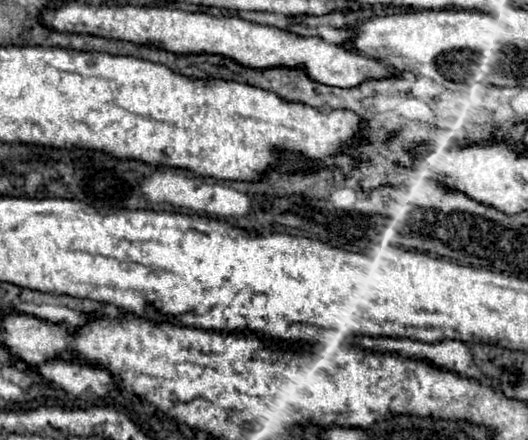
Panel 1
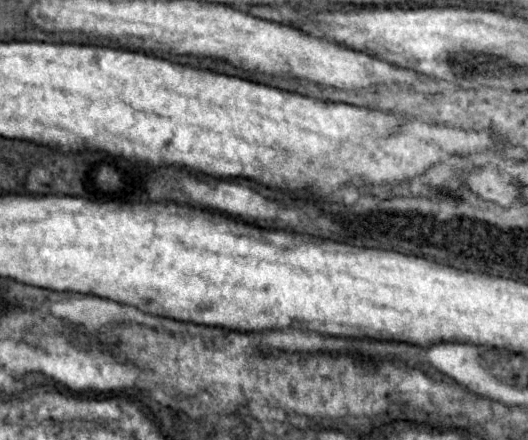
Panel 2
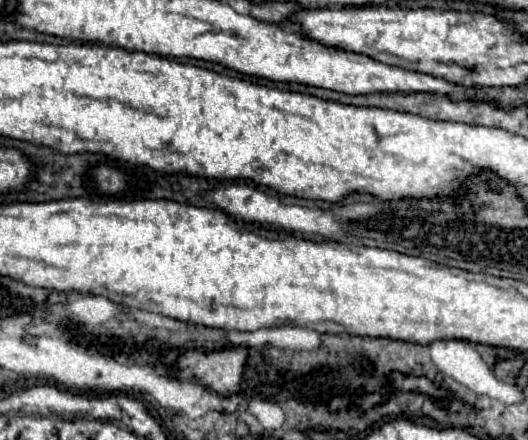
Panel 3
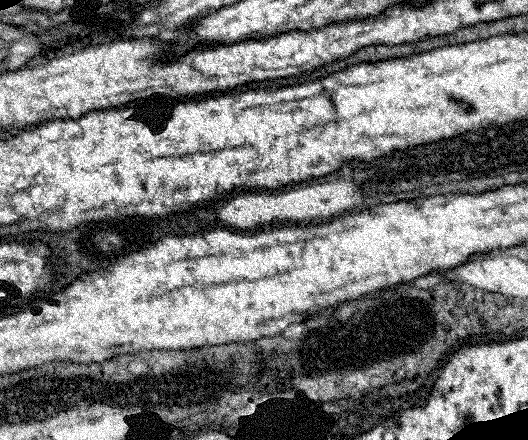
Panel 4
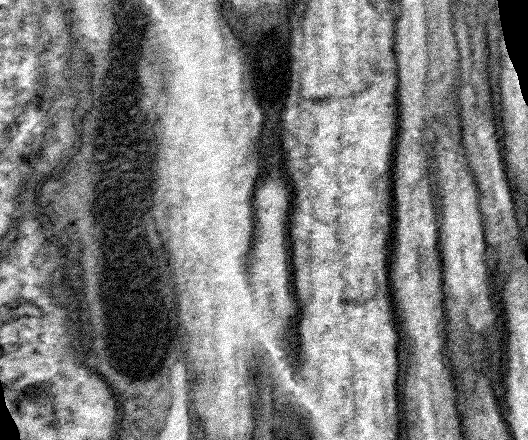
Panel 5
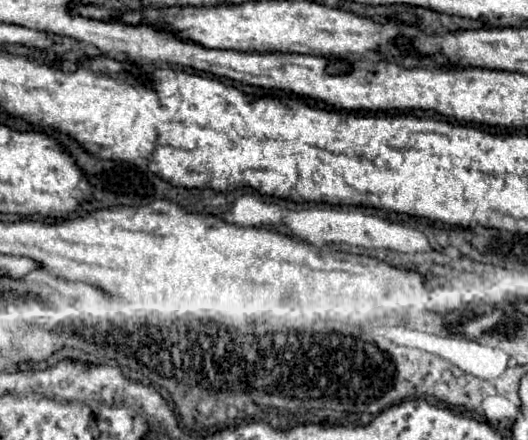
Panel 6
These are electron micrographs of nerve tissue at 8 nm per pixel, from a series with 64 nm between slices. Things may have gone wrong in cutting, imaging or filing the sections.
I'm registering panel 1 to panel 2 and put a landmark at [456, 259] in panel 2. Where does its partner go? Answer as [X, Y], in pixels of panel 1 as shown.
[458, 255]

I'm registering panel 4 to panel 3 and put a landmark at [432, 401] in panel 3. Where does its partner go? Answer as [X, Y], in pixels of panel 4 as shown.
[488, 324]

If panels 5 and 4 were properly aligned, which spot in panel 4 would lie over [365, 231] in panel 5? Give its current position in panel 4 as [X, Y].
[262, 115]

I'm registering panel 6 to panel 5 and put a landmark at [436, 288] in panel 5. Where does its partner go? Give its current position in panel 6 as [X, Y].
[367, 64]

